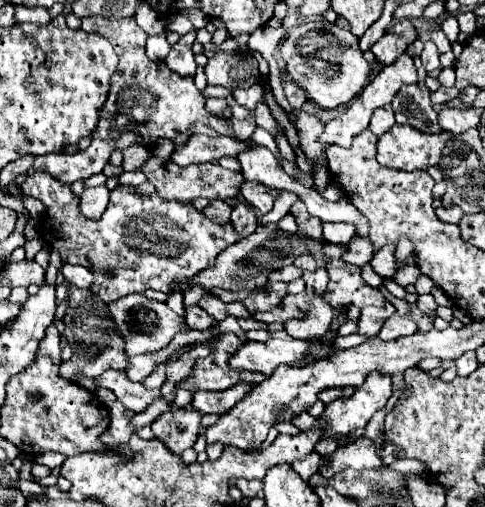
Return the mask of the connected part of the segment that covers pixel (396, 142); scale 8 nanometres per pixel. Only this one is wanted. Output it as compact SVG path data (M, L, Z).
M395 124L387 134L379 138L377 162L395 170L427 170L437 166L441 160L441 150L453 134L425 134L413 126Z

